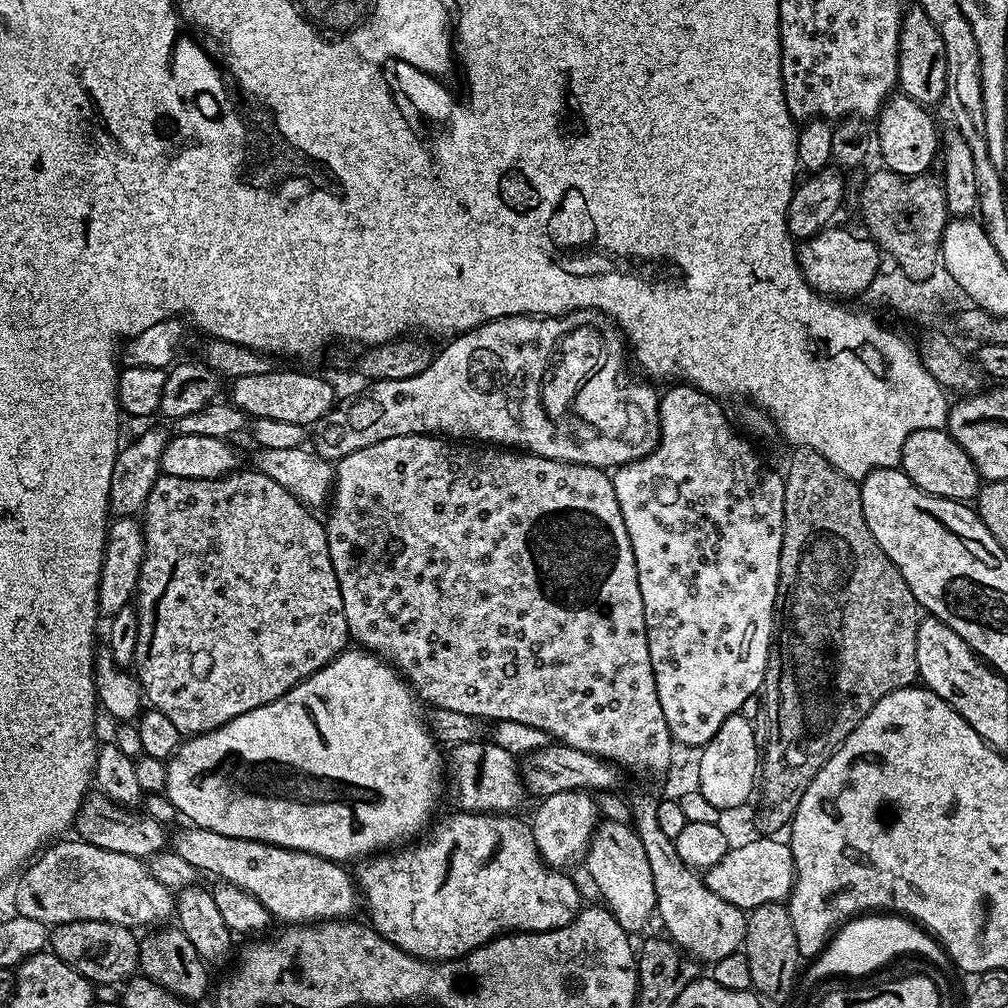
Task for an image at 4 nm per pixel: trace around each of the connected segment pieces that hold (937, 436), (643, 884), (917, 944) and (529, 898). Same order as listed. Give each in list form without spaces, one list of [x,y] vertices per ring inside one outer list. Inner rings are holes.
[[[944,428],[914,430],[914,434],[910,434],[910,438],[906,438],[902,446],[899,467],[903,468],[914,486],[938,498],[972,502],[982,487],[980,475],[970,454],[966,454],[966,450],[962,450],[962,446],[958,446],[955,438]]]
[[[604,820],[595,830],[594,852],[600,855],[602,867],[612,868],[612,915],[622,918],[625,932],[635,934],[642,931],[647,926],[648,919],[653,919],[656,891],[654,874],[650,870],[650,862],[646,862],[646,850],[642,850],[636,829],[628,824]]]
[[[864,914],[849,919],[831,937],[827,947],[811,961],[808,976],[812,980],[834,974],[846,976],[871,975],[891,961],[906,955],[918,955],[948,972],[953,962],[938,940],[921,925],[900,914]]]
[[[463,810],[453,813],[445,820],[437,819],[419,842],[409,843],[396,851],[373,854],[355,870],[359,891],[365,901],[368,899],[367,919],[378,935],[419,960],[451,962],[475,948],[484,947],[501,934],[553,932],[574,923],[582,911],[578,889],[567,871],[544,863],[527,819],[519,820],[516,814]]]

